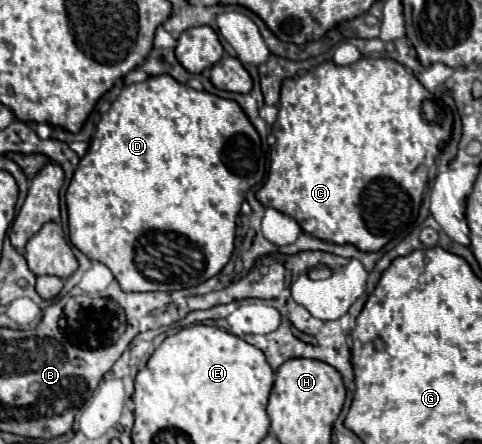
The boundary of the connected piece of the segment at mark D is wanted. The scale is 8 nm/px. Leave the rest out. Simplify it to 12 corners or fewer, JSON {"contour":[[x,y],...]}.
{"contour":[[169,74],[123,86],[65,194],[123,292],[227,264],[261,140]]}

